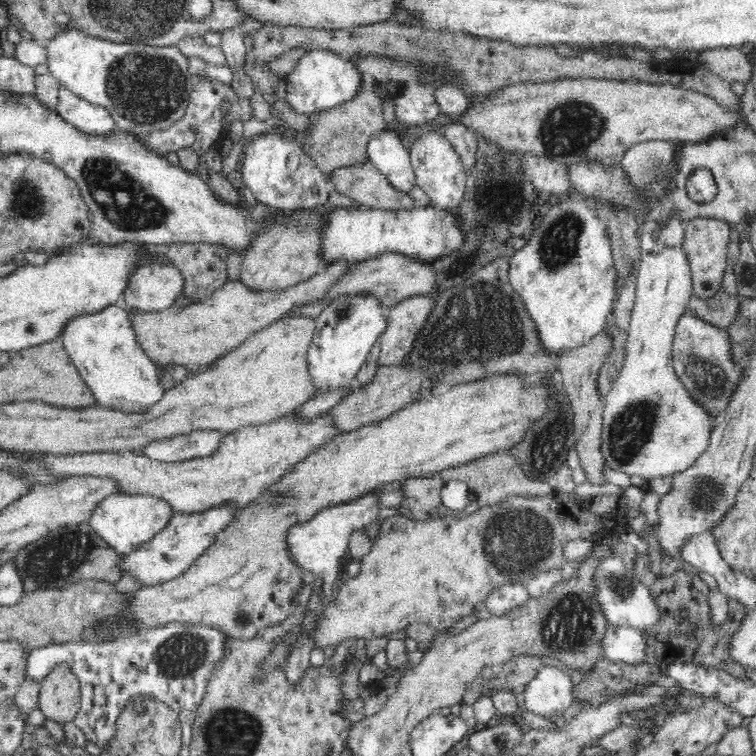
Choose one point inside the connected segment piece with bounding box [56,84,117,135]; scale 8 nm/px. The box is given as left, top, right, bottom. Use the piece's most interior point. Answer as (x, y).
(91, 118)

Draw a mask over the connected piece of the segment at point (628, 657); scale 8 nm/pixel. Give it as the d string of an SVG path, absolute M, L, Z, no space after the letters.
M610 625L602 636L601 654L604 660L639 663L646 651L646 641L640 629Z

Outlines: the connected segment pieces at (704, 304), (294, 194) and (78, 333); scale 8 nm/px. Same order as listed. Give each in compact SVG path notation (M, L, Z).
M718 290L712 298L698 298L693 294L688 309L694 318L723 330L735 317L740 299L728 297L722 290Z
M268 132L255 135L247 145L241 160L241 179L259 204L276 212L328 204L329 175L322 172L298 144Z
M110 303L94 312L76 313L64 323L56 338L76 365L84 382L92 389L95 400L100 406L127 413L143 413L151 404L162 398L165 389L160 385L156 373L157 367L136 338L132 318L127 308L120 308L118 304Z

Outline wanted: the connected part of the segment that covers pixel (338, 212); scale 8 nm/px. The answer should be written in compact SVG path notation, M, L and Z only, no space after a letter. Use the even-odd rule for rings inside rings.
M433 205L393 211L336 207L324 224L324 233L323 264L342 257L353 261L368 260L384 251L403 252L414 259L434 261L456 252L464 242L459 218Z

